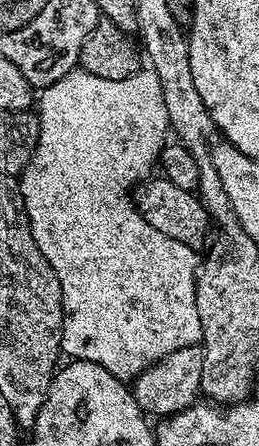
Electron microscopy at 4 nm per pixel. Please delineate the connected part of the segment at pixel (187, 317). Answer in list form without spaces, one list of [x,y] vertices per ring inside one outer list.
[[[82,67],[70,69],[64,77],[57,79],[57,83],[42,86],[41,93],[43,93],[42,120],[56,121],[56,137],[53,130],[47,128],[42,130],[43,142],[35,149],[33,168],[28,167],[23,170],[18,178],[17,188],[23,197],[23,206],[29,211],[29,220],[35,221],[35,237],[43,245],[43,254],[53,262],[53,267],[59,268],[61,292],[67,293],[67,329],[61,335],[61,347],[68,358],[97,363],[105,367],[114,377],[134,379],[140,373],[144,373],[153,362],[162,360],[173,351],[190,345],[198,346],[203,336],[195,302],[195,279],[201,264],[200,254],[182,245],[177,239],[169,239],[169,235],[161,235],[157,227],[149,227],[149,223],[145,223],[145,219],[139,214],[139,208],[135,206],[132,197],[135,186],[152,172],[151,168],[156,168],[160,160],[161,146],[168,140],[166,137],[169,137],[169,126],[165,99],[159,97],[157,75],[153,72],[140,71],[129,79],[97,79],[97,75],[89,75]]]

